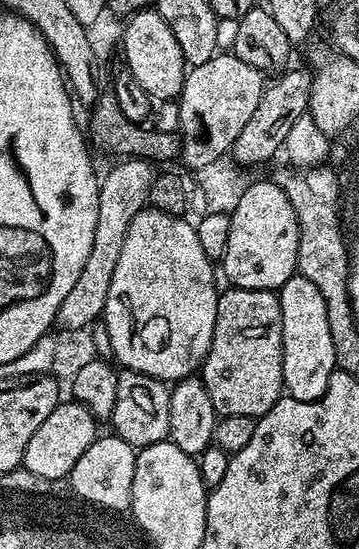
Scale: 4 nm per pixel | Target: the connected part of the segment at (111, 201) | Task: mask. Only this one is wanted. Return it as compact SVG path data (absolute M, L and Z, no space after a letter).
M124 158L111 172L102 176L99 185L99 204L97 205L97 229L93 229L93 249L89 249L89 258L81 269L81 277L77 277L77 285L69 289L69 297L61 301L61 309L57 320L63 329L87 329L102 316L105 301L109 297L109 281L113 281L113 269L117 269L117 257L121 257L121 245L125 245L125 233L129 233L129 225L133 225L133 217L148 206L147 195L155 183L156 168L142 158Z

